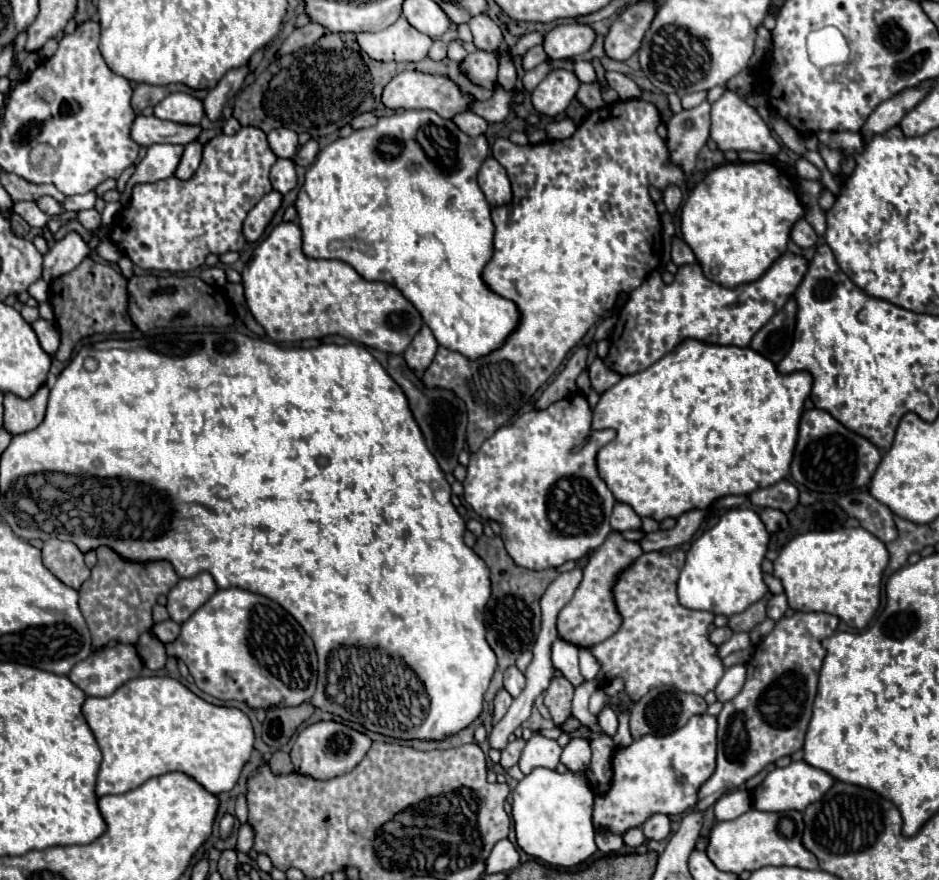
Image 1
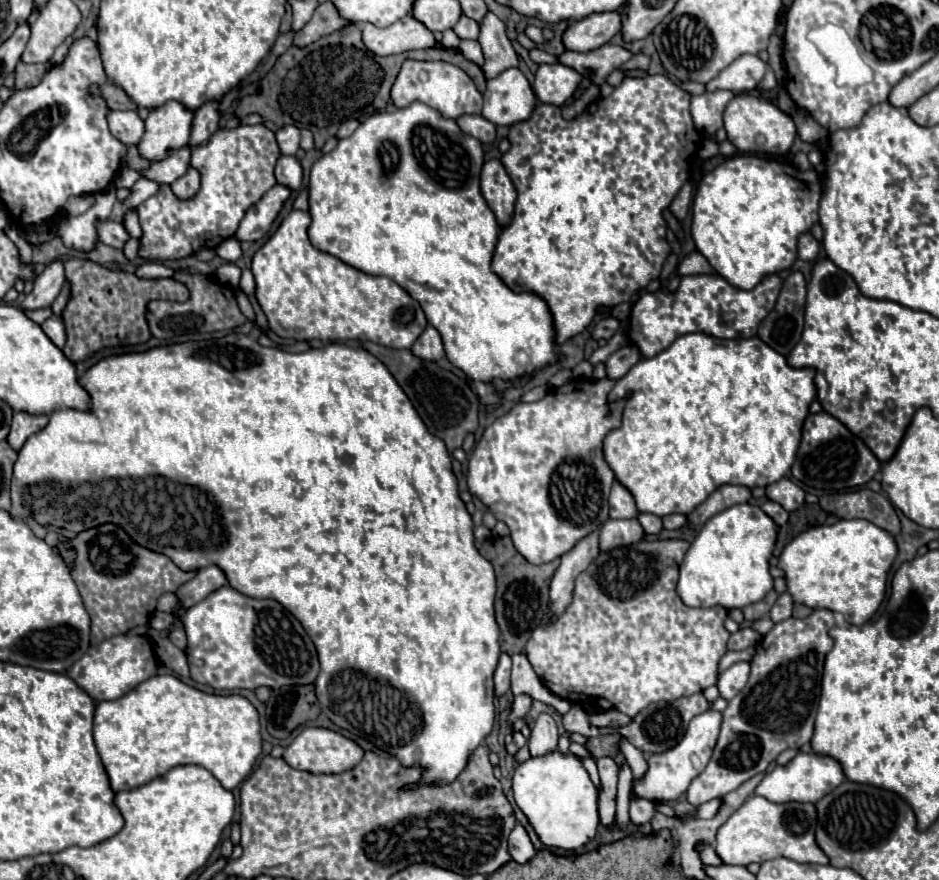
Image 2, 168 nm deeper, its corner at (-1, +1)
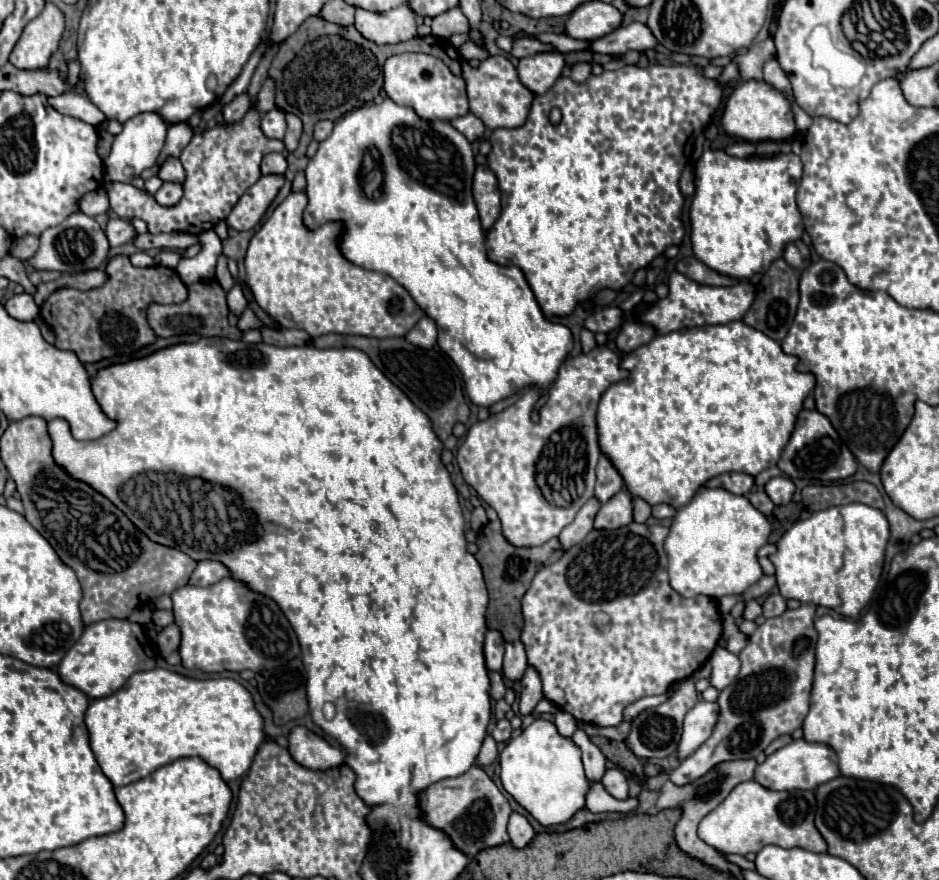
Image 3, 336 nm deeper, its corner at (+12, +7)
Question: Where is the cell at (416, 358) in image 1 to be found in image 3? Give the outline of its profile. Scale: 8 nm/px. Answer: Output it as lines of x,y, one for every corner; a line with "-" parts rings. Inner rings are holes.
423,316
413,330
407,332
405,336
411,344
417,344
419,348
433,348
435,342
437,342
437,324
429,318
429,316

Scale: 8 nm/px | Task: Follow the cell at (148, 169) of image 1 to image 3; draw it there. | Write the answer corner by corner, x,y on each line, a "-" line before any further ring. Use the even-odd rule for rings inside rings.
165,160
165,164
161,166
161,172
159,172
159,178
163,182
183,184
185,182
185,170
183,170
179,160

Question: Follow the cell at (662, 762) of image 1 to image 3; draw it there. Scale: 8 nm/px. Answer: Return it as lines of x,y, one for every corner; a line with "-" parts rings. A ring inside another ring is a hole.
697,702
693,710
685,716
685,726
683,726
683,736
677,754
681,758
691,756
713,732
713,726
719,720
719,706
717,702

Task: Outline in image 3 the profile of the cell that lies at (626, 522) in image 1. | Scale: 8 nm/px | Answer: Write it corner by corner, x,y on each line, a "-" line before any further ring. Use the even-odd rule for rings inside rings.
601,454
599,464
597,464
597,486
595,486
595,496
605,502
613,494
617,494
623,488
623,478
617,472
617,468
611,464
611,460

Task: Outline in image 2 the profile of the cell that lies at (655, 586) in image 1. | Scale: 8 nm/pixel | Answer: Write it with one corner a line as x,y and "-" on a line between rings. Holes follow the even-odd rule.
640,540
638,544
632,546
624,546
624,548
616,548
610,552
600,552
600,556
576,578
576,588
574,588
574,600
568,606
568,610
556,620
556,624
548,624
550,612
544,614
542,624
538,626
538,630
534,630
530,642
524,648
524,656
528,658
528,662
532,664
534,672
540,676
540,680
546,684
548,690
552,690
554,694
558,694
560,698
572,700
578,706
582,706
586,712
590,710
620,710
628,716
638,714
640,710
644,710
650,702
658,702
658,700
674,700
680,696
690,696
696,692
704,692
708,686
714,686
718,682
718,662
720,658
728,652
728,638
730,632
724,628
724,620
728,616
726,608
722,606
714,606
714,608
688,608
676,594
676,582
678,582
678,568
684,560
686,550
690,548
690,544
686,540
656,540
656,542
646,542

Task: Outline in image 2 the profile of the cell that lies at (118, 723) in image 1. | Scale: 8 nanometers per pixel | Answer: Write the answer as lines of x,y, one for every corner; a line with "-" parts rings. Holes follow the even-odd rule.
152,676
138,688
124,694
122,698
98,702
94,712
94,742
114,792
142,786
152,778
166,774
170,768
182,764
204,766
216,776
216,780
226,790
232,790
246,780
262,750
258,712
246,698
236,694
232,696
204,694
184,684
176,676

